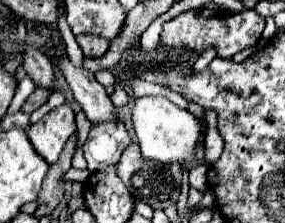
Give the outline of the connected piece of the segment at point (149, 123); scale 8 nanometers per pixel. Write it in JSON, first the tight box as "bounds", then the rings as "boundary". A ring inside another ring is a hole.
{"bounds":[132,95,209,191],"boundary":[[[144,95],[134,101],[132,129],[136,133],[136,141],[140,145],[140,153],[144,159],[154,159],[160,163],[186,159],[190,163],[190,185],[200,191],[209,187],[207,182],[208,167],[201,166],[194,160],[194,149],[196,149],[196,143],[202,135],[202,125],[190,111],[176,107],[172,101],[168,101],[162,95]]]}

